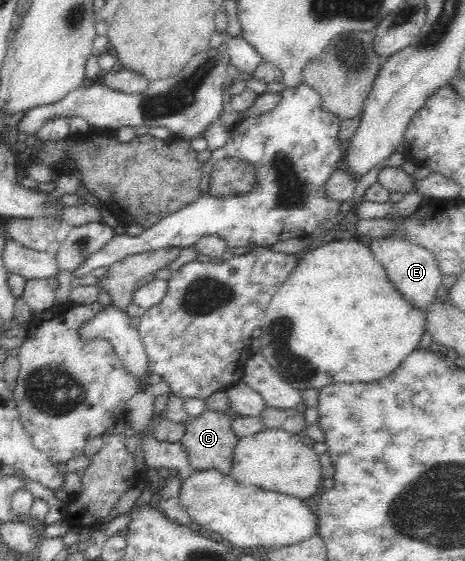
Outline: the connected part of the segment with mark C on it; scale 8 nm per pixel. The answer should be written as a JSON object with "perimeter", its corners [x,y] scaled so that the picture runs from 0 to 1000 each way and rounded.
{"perimeter":[[[447,731],[400,752],[398,774],[387,786],[417,840],[462,836],[484,847],[495,845],[501,802],[514,784],[497,765],[497,750],[495,740],[482,734]]]}

